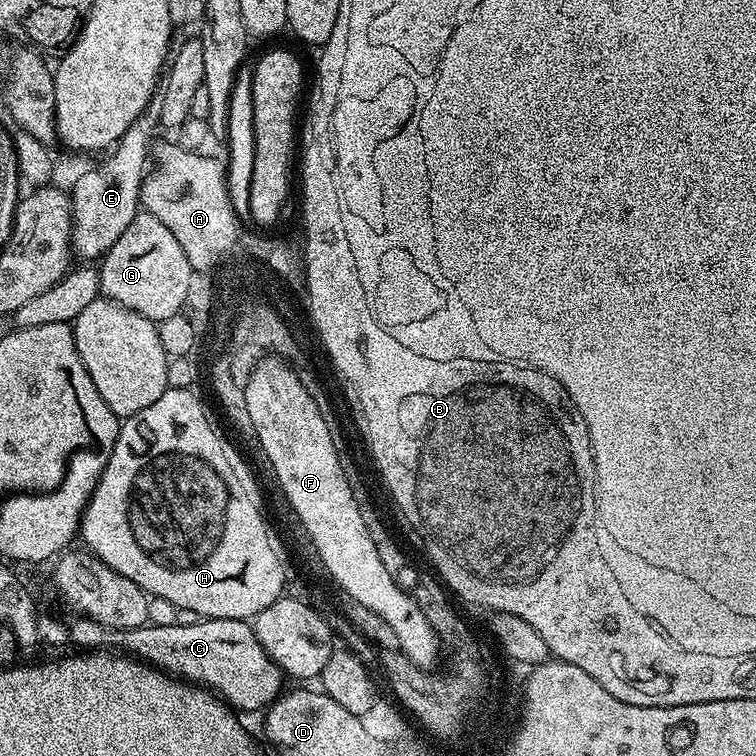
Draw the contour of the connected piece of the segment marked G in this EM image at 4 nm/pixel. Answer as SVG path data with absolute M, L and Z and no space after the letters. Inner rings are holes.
M143 210L136 213L134 222L130 222L122 238L110 246L98 267L101 293L153 322L170 318L170 314L185 307L183 304L188 300L194 279L190 262L186 254L182 254L182 246L178 246L178 238L174 238L154 214Z

